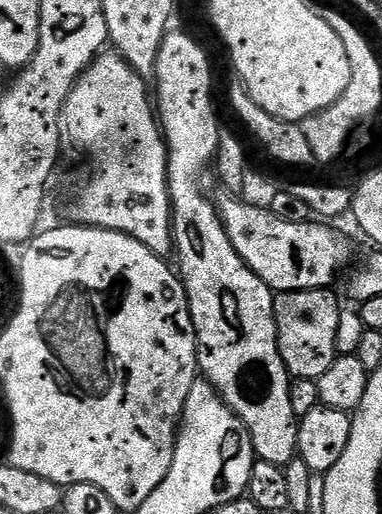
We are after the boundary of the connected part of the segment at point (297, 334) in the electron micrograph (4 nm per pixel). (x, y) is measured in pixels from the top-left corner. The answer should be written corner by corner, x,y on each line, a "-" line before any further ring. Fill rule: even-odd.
280,291
274,297
274,316
278,326
278,348
287,371
294,379
318,379
332,369
338,358
336,327
340,325
343,308
338,304
335,292

